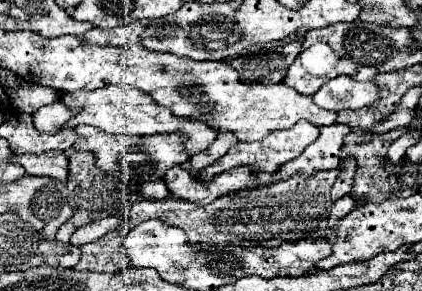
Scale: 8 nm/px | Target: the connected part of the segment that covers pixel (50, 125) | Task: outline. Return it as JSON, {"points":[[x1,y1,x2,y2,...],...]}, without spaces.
{"points":[[55,102,55,104,49,104,49,106,43,106,41,110,35,112,35,120,33,124,41,130,41,132,57,132,61,130,61,126,71,118,69,110,65,110,65,106,61,106,61,102]]}

